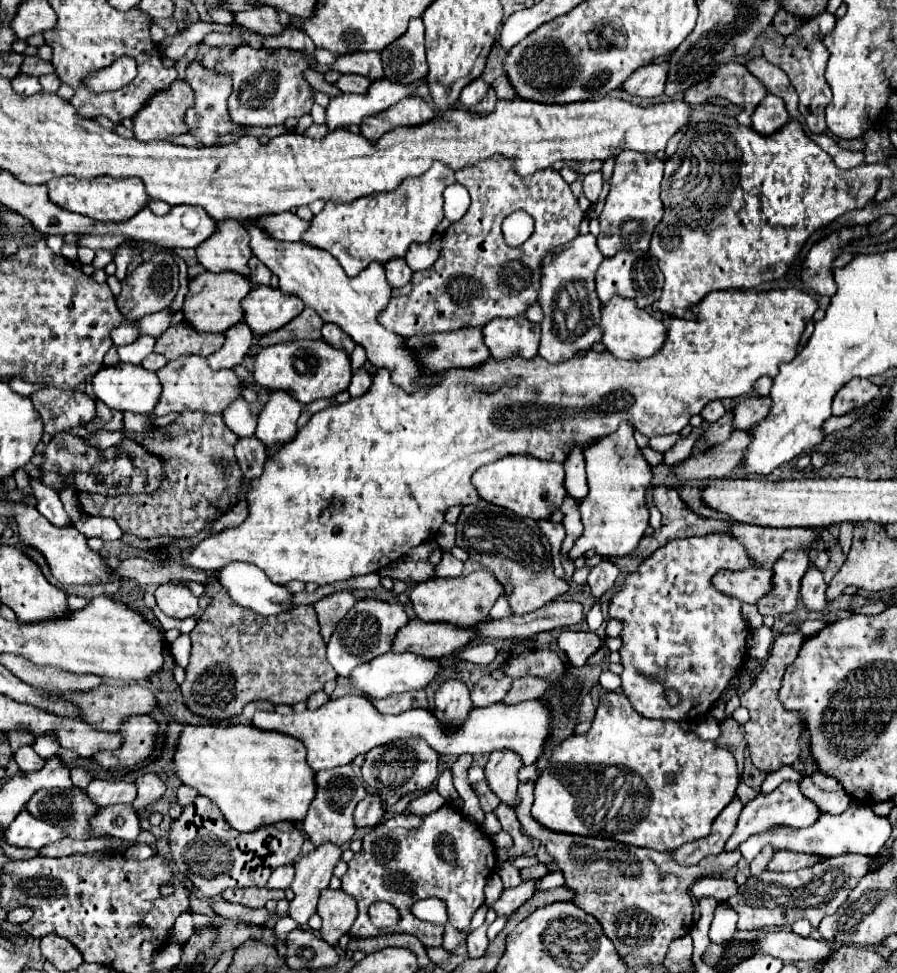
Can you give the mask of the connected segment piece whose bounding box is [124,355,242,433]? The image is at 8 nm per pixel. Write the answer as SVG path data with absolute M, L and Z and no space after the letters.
M186 355L176 361L168 361L162 369L156 371L160 383L162 383L162 393L160 401L156 403L154 411L148 415L136 415L130 411L124 411L124 429L134 431L134 433L146 433L152 429L152 421L168 415L168 413L182 413L182 411L206 411L206 413L220 413L224 411L234 399L240 397L240 385L242 381L236 377L232 369L220 369L214 371L210 369L208 361L200 355Z

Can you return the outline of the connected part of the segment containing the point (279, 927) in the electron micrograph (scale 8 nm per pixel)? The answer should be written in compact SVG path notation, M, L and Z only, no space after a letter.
M284 917L284 919L278 919L278 921L276 921L274 931L276 931L280 937L284 937L288 931L292 931L292 929L296 929L296 927L298 927L298 923L296 923L292 917Z

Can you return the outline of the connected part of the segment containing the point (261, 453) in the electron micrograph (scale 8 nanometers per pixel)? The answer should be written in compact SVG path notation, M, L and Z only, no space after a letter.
M258 437L238 439L238 443L236 443L236 459L238 459L242 475L246 479L256 479L256 477L262 475L264 461L268 459L266 447Z

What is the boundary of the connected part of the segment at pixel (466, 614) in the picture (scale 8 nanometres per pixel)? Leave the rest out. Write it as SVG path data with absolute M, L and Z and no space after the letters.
M474 571L470 575L460 575L452 579L428 579L420 585L416 585L410 591L410 601L414 605L416 617L430 623L454 623L460 627L468 627L470 623L480 623L482 619L488 619L488 613L494 605L494 601L504 593L504 587L498 583L494 573L490 571Z

